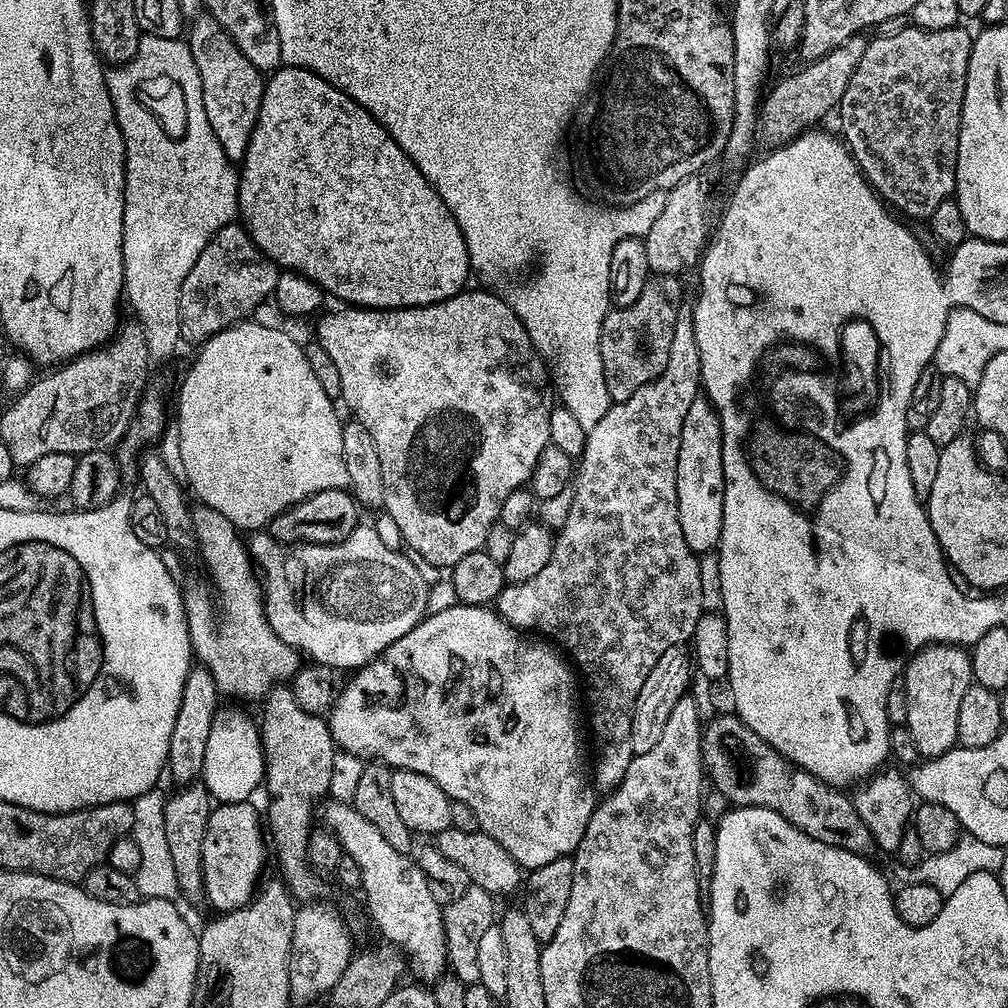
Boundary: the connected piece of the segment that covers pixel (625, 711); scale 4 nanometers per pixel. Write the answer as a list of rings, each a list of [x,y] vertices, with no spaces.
[[[681,314],[674,326],[674,339],[670,342],[670,362],[666,362],[666,370],[662,370],[662,374],[654,382],[634,390],[634,394],[630,394],[630,398],[626,398],[626,402],[613,403],[606,418],[602,418],[602,422],[598,422],[598,426],[588,429],[588,441],[584,447],[584,455],[579,457],[578,471],[574,476],[574,487],[570,492],[572,501],[568,504],[564,525],[561,526],[560,532],[558,528],[555,533],[550,562],[546,562],[546,566],[542,566],[540,573],[534,574],[534,578],[528,579],[527,582],[505,583],[500,596],[494,601],[495,611],[499,612],[501,618],[512,627],[521,630],[537,628],[538,631],[545,632],[545,634],[540,633],[545,637],[553,636],[553,638],[548,638],[555,641],[561,649],[568,648],[567,655],[571,657],[574,664],[574,659],[576,659],[575,667],[578,672],[578,667],[580,667],[580,672],[584,675],[584,684],[588,687],[588,720],[592,723],[592,736],[596,739],[597,746],[600,747],[600,757],[596,760],[596,780],[594,779],[595,787],[600,790],[614,789],[622,782],[622,778],[626,778],[626,770],[634,755],[630,746],[632,715],[634,706],[638,702],[638,694],[642,694],[642,685],[645,684],[650,670],[654,670],[658,658],[662,658],[662,654],[666,654],[666,650],[679,648],[691,641],[694,626],[698,626],[698,618],[706,611],[702,602],[700,556],[692,552],[690,546],[686,546],[686,538],[682,538],[682,525],[678,522],[678,442],[682,438],[682,422],[686,422],[690,402],[697,400],[701,392],[700,355],[698,354],[698,342],[694,338],[692,318],[691,315]]]

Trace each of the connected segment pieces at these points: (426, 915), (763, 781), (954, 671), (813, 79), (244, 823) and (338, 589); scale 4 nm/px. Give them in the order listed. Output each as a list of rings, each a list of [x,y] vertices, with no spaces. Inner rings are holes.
[[[329,799],[323,805],[323,827],[338,838],[344,855],[354,858],[362,870],[362,895],[368,916],[376,923],[387,943],[396,945],[406,957],[407,967],[420,982],[436,980],[448,968],[448,951],[444,933],[444,909],[430,894],[426,874],[409,853],[394,850],[378,831],[374,822],[362,818],[351,803]]]
[[[716,714],[707,721],[700,734],[700,749],[711,787],[731,805],[769,808],[820,842],[857,852],[859,856],[868,856],[873,851],[870,829],[866,822],[862,822],[851,795],[839,787],[822,782],[806,769],[796,767],[781,752],[774,750],[774,746],[754,734],[754,730],[750,730],[750,726],[746,726],[739,716]]]
[[[933,642],[912,653],[904,666],[906,686],[906,726],[921,757],[946,754],[958,744],[958,709],[972,685],[972,657],[963,647],[948,642]]]
[[[861,34],[846,38],[842,46],[830,50],[828,56],[803,65],[801,72],[780,80],[767,89],[760,106],[760,123],[758,140],[762,145],[783,146],[795,139],[809,126],[816,126],[823,116],[837,111],[842,102],[842,94],[846,94],[846,86],[850,86],[850,78],[854,78],[854,70],[858,70],[858,62],[862,62],[862,54],[866,54],[869,37]]]
[[[252,802],[217,803],[206,822],[206,838],[202,838],[204,896],[220,914],[233,912],[248,903],[255,896],[257,887],[265,875],[263,872],[266,832],[262,827],[261,813],[260,816],[256,813],[254,805]]]
[[[264,530],[253,531],[247,537],[246,543],[248,555],[252,557],[253,565],[262,581],[264,612],[268,615],[268,621],[274,630],[274,634],[278,634],[278,638],[282,638],[282,642],[286,642],[291,648],[303,653],[309,661],[325,664],[337,670],[343,670],[343,668],[359,670],[365,664],[369,664],[374,657],[383,654],[391,644],[398,642],[398,638],[402,638],[402,634],[414,630],[414,626],[418,626],[421,620],[429,615],[428,591],[430,584],[429,581],[424,581],[423,574],[416,569],[417,561],[415,559],[409,558],[408,561],[398,562],[398,564],[360,564],[360,560],[356,560],[356,562],[350,560],[348,546],[338,546],[337,544],[283,544],[273,536],[268,535],[267,531]]]

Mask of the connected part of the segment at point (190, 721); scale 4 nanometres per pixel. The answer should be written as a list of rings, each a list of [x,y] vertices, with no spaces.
[[[193,666],[182,690],[182,702],[178,706],[178,718],[174,718],[174,730],[170,733],[167,775],[172,775],[176,786],[191,784],[201,779],[206,762],[206,738],[210,738],[210,726],[214,723],[216,709],[221,707],[222,694],[216,689],[210,670]]]

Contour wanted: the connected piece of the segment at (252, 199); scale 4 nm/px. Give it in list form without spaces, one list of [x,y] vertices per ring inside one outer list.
[[[281,66],[267,77],[262,94],[262,106],[258,110],[258,122],[254,126],[254,134],[250,134],[250,146],[246,148],[238,175],[238,216],[250,239],[281,269],[301,272],[319,288],[324,289],[329,297],[337,296],[345,305],[362,308],[421,308],[427,304],[449,300],[465,291],[467,284],[464,283],[467,282],[468,276],[470,277],[468,251],[462,238],[462,230],[458,222],[454,222],[454,214],[450,214],[446,202],[442,202],[434,186],[426,182],[418,166],[410,162],[402,146],[398,146],[398,142],[390,138],[387,128],[380,125],[358,102],[354,102],[354,98],[330,86],[330,82],[326,82],[318,74],[305,68]]]

